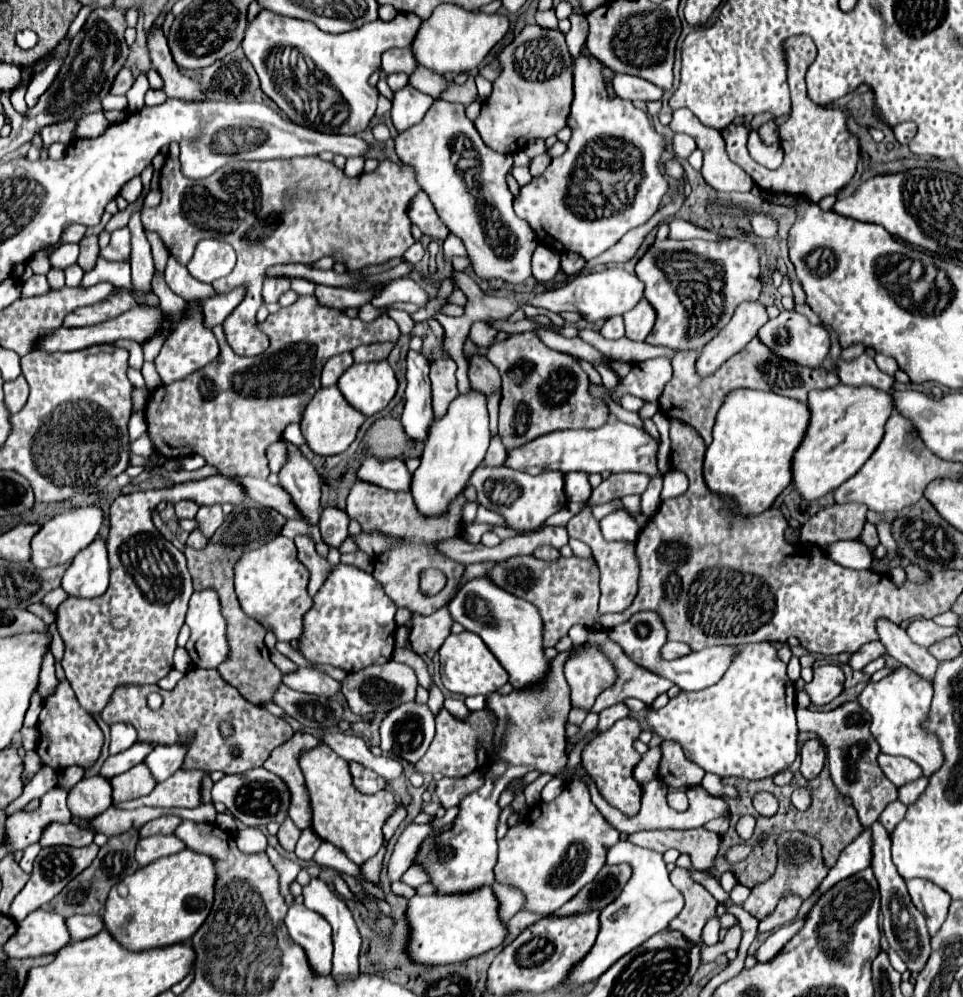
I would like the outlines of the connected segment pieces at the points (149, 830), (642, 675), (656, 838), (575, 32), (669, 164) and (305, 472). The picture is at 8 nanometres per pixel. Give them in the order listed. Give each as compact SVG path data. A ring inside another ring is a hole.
M161 816L161 818L155 818L155 820L151 820L151 822L141 826L141 838L153 836L153 834L173 834L175 828L181 822L183 820L179 816Z
M589 630L589 642L599 644L599 646L603 648L603 652L613 660L615 670L617 670L617 682L615 682L611 688L607 688L605 692L601 692L596 698L594 706L596 707L597 712L601 712L602 710L605 710L605 708L617 704L617 702L623 702L625 698L637 698L637 700L641 700L645 706L651 706L653 700L655 700L659 694L665 694L671 686L675 686L675 684L671 684L671 680L667 680L667 678L663 678L663 676L659 676L659 674L647 670L647 668L641 668L641 666L635 664L631 658L627 658L625 652L623 652L615 642L609 640L609 636L607 636L605 630L601 630L601 632Z
M693 828L693 830L647 830L647 832L635 832L627 836L631 844L651 848L651 850L683 850L689 854L693 868L701 872L709 872L715 864L715 856L719 852L719 840L721 836L715 832L709 832L705 828Z
M577 14L569 16L569 20L571 20L571 30L565 35L565 39L571 56L576 59L580 54L581 44L588 36L589 24L585 16L577 16Z
M675 158L667 160L667 162L663 164L663 168L665 168L665 174L669 174L671 178L677 178L677 180L683 178L683 166L681 166Z
M289 442L287 446L289 446L289 462L279 472L279 486L295 500L295 508L299 508L303 520L311 526L317 526L321 516L319 474L315 472L313 464L299 452L297 446Z

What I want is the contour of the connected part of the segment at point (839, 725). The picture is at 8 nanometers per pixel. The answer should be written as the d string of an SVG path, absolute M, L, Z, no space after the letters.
M845 702L839 708L831 710L831 712L813 712L813 710L797 710L797 726L799 730L809 730L815 732L819 736L819 740L823 742L823 746L827 748L827 758L829 758L829 766L831 766L831 778L837 786L837 790L845 796L849 796L853 800L853 806L857 810L859 822L863 828L869 828L879 814L885 810L887 804L897 800L897 788L895 784L881 772L879 764L877 764L877 756L879 756L879 744L875 744L875 736L873 736L873 744L871 744L871 716L867 716L865 708L859 708L859 702Z

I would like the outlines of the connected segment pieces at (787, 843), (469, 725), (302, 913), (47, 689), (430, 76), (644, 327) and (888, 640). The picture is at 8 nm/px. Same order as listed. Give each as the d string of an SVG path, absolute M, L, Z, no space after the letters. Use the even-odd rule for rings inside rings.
M787 832L779 840L779 866L777 866L777 872L767 882L763 882L763 884L759 884L751 890L751 896L747 898L743 908L749 914L753 914L757 920L761 920L775 908L775 904L779 902L779 898L783 894L791 892L791 894L797 894L803 900L807 900L813 894L813 890L821 884L821 880L827 876L827 872L829 870L823 864L819 840L815 840L815 838L811 838L803 832Z
M445 708L439 712L437 720L437 730L435 730L435 740L431 742L427 754L415 764L415 770L421 774L443 774L449 778L459 778L459 776L467 776L469 772L473 772L477 768L477 758L475 758L475 746L477 742L483 742L487 754L493 752L493 730L495 730L495 718L491 716L489 710L479 710L479 712L471 712L471 716L463 722L463 720L455 720Z
M295 904L289 906L285 926L291 938L305 950L307 962L317 976L327 976L331 972L331 926L319 914L297 908Z
M51 652L45 654L45 660L43 660L43 666L41 666L41 682L39 682L39 696L41 700L45 700L45 696L53 694L55 688L57 688L59 680L55 676L55 664L53 664L53 656Z
M417 64L415 68L415 76L409 76L409 82L419 88L421 92L433 96L435 100L441 98L441 94L447 90L447 86L451 84L443 74L437 74L437 72L431 72L429 68L423 68L421 64Z
M641 300L633 310L625 312L623 318L625 318L625 336L629 340L645 340L655 324L657 314L647 300Z
M879 620L877 622L877 628L879 628L879 636L881 636L881 642L887 646L887 652L901 664L901 666L907 666L911 668L917 676L921 676L923 680L927 682L933 682L935 678L935 670L937 670L937 660L929 654L927 648L923 646L917 646L909 636L907 632L889 622L889 620Z

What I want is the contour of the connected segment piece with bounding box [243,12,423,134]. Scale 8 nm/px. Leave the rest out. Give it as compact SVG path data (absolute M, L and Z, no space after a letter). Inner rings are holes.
M261 12L247 28L245 38L243 38L243 48L245 48L245 56L251 60L255 72L259 74L261 80L261 90L295 122L295 124L303 124L309 128L315 128L319 132L339 132L339 134L359 134L363 132L377 108L377 98L379 98L379 90L375 86L369 84L369 76L381 66L381 54L389 48L395 46L411 46L415 40L415 32L419 32L419 24L423 20L415 14L397 14L391 22L383 22L383 20L375 20L371 24L365 24L363 28L351 30L351 32L343 32L343 34L327 34L321 32L319 28L315 28L315 24L305 22L305 20L295 20L289 16L275 16L275 12ZM281 46L293 46L297 50L301 50L303 56L311 58L313 64L319 68L319 72L323 72L329 80L329 84L333 86L333 90L339 92L337 102L331 102L327 106L325 112L321 112L319 124L317 118L315 120L301 120L301 114L297 114L297 110L293 106L287 106L287 100L281 98L273 86L273 80L269 74L265 74L265 60L267 54L273 48L281 48Z

